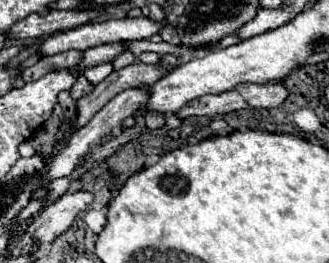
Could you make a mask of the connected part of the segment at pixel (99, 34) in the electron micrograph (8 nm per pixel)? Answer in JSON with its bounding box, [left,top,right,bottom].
[42,17,162,55]

